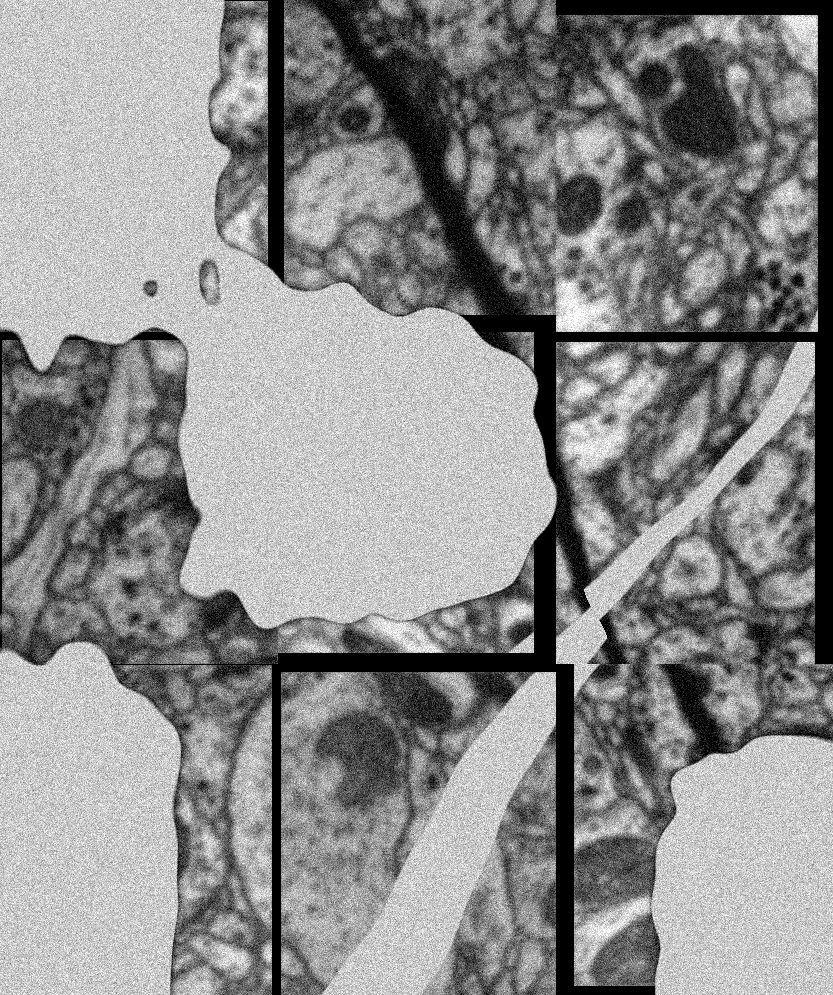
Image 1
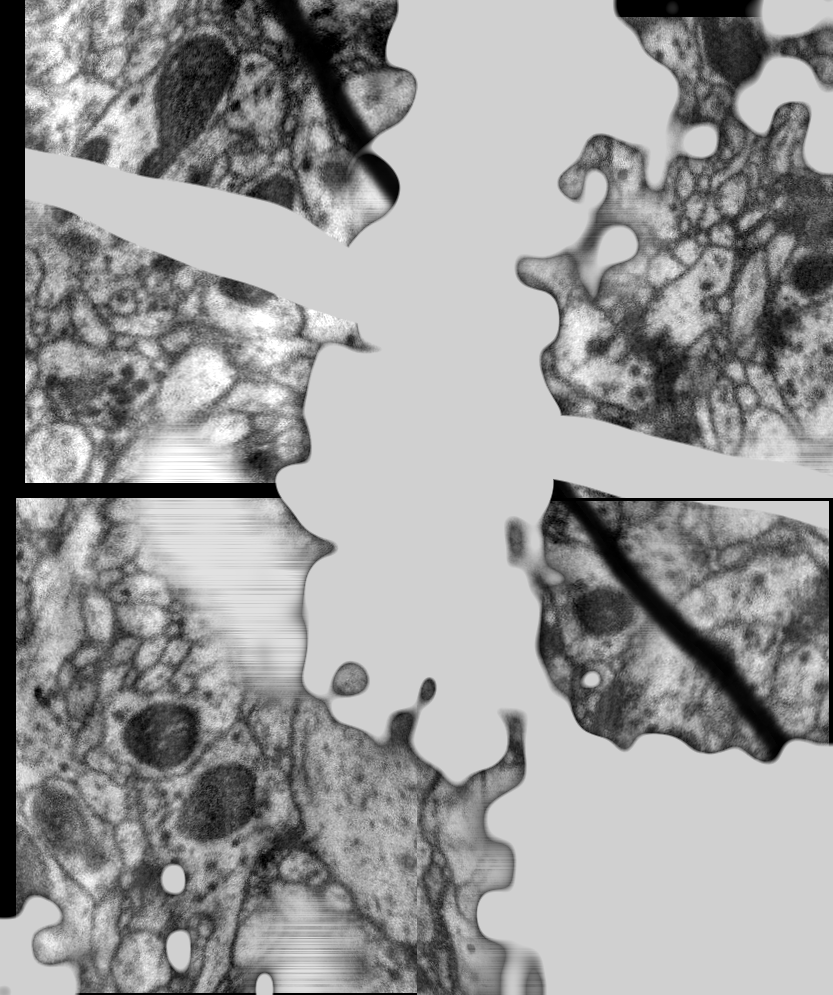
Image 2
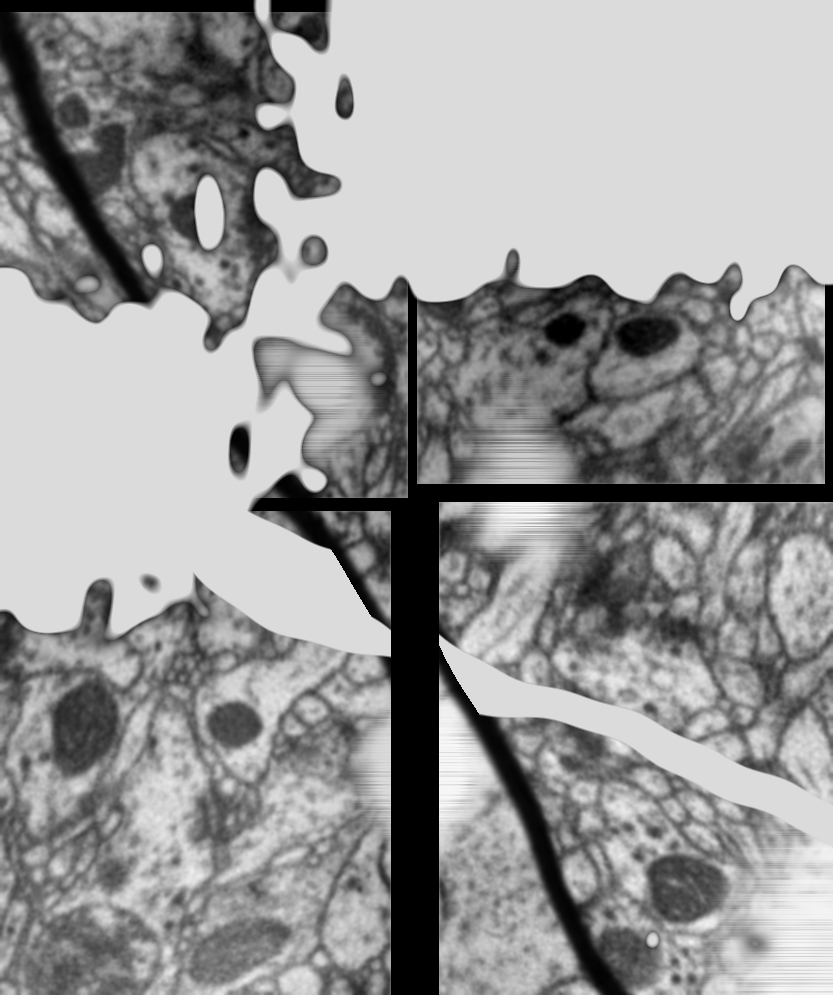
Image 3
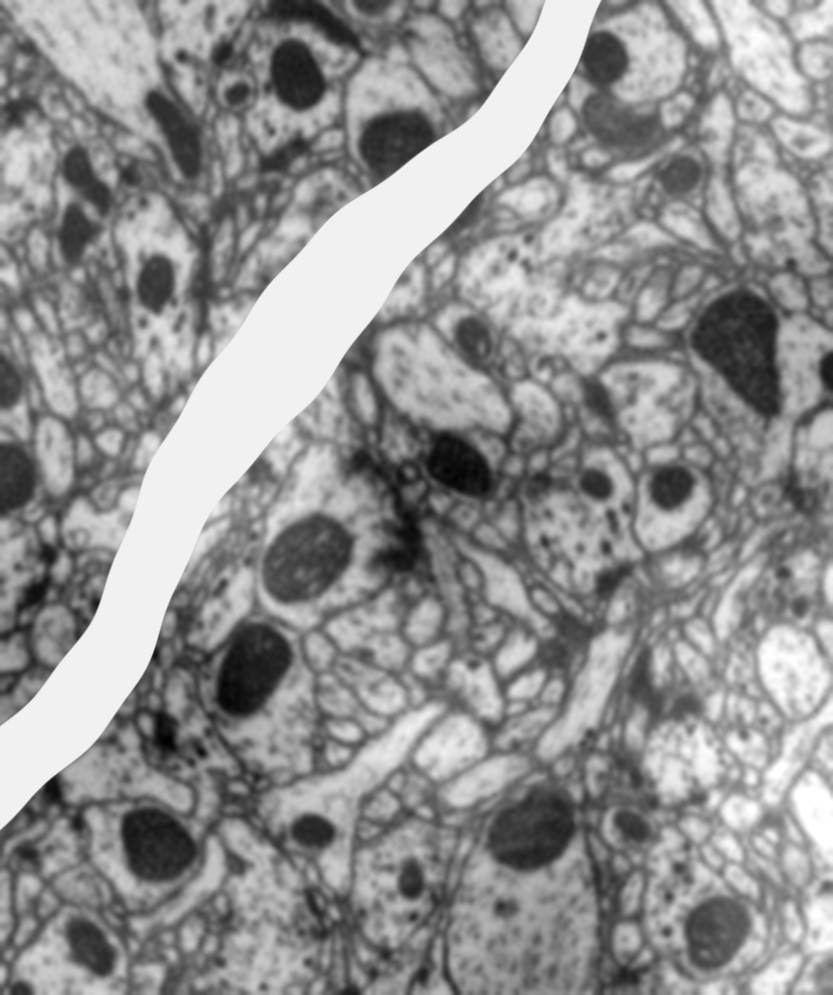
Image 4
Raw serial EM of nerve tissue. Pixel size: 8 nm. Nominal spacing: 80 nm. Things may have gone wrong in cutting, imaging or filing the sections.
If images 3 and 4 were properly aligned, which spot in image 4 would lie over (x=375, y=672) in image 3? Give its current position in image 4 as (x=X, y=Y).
(x=448, y=765)

